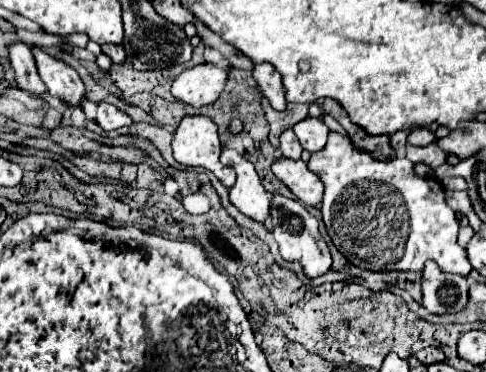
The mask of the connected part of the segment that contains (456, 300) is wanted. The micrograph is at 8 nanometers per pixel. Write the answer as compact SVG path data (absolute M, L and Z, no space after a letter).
M427 261L421 275L423 307L429 313L447 313L459 311L467 303L469 283L461 275L441 273L435 261Z

